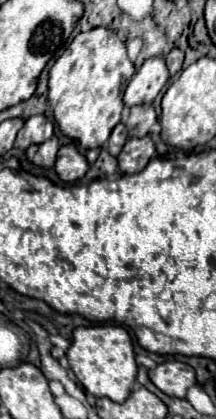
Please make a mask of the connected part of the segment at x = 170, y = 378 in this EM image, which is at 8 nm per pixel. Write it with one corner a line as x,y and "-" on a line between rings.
176,360
158,364
156,368
148,370
148,376
158,390
162,390
164,394
168,394
172,398
186,398
188,388
192,388
192,384
196,384
194,368
188,364
176,362

